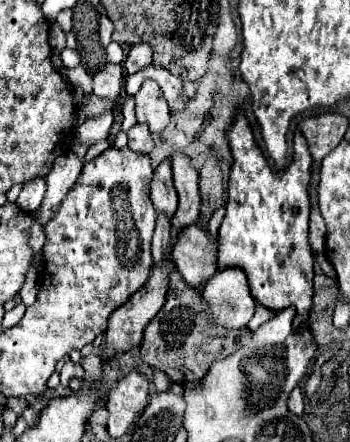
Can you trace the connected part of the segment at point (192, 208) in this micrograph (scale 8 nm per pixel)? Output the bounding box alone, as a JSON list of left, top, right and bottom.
[171,154,201,244]

